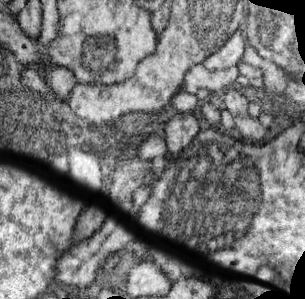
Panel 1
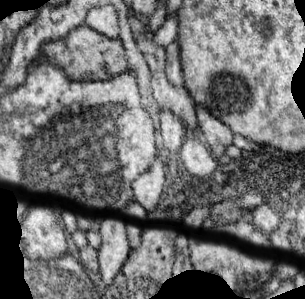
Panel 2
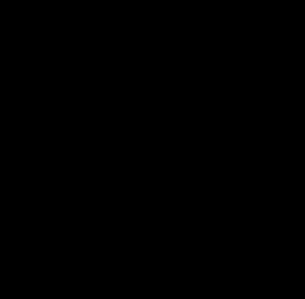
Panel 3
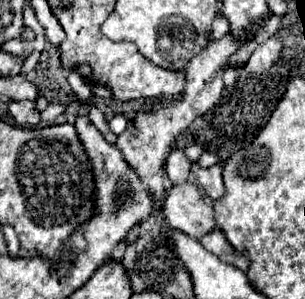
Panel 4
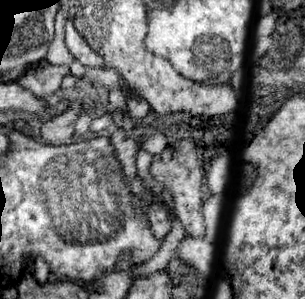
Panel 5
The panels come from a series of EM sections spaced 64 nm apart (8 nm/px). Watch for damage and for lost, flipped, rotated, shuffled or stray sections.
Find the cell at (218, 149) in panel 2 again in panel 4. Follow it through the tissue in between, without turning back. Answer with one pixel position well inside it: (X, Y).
(209, 181)

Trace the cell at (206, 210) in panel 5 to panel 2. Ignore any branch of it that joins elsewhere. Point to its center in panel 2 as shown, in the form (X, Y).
(171, 130)

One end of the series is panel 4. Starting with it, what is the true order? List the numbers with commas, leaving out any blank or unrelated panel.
4, 5, 1, 2

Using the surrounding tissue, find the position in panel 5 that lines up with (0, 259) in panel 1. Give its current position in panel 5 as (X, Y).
(278, 283)

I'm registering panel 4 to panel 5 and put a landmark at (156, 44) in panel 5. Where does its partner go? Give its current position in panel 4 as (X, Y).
(122, 24)

